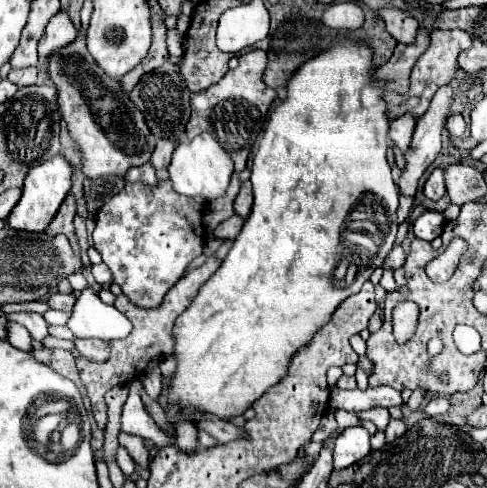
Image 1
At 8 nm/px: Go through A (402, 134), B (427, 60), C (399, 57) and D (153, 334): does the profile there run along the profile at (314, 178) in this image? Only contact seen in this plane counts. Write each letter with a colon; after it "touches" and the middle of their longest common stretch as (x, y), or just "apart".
A: touches (388, 132)
B: touches (386, 107)
C: touches (379, 79)
D: touches (188, 306)

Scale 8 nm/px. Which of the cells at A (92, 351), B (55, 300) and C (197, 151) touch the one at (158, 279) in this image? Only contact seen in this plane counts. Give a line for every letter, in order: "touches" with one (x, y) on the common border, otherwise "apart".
A: apart
B: apart
C: touches (185, 194)

